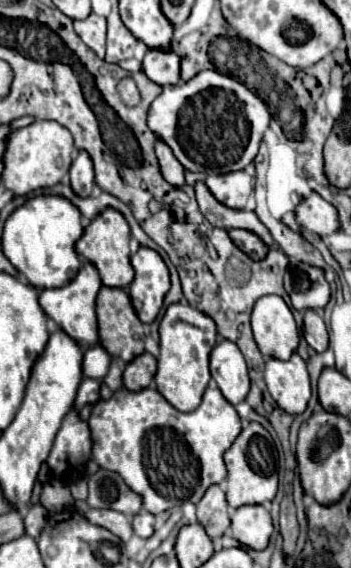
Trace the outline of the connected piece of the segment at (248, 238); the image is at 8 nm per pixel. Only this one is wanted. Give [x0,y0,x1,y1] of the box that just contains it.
[229,229,269,261]

